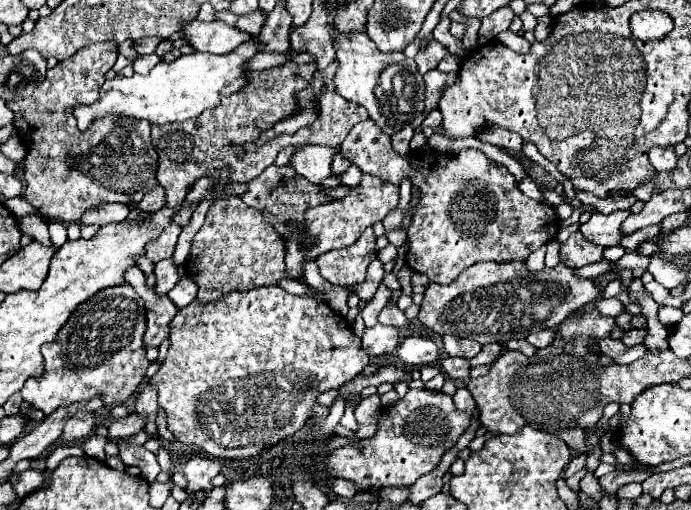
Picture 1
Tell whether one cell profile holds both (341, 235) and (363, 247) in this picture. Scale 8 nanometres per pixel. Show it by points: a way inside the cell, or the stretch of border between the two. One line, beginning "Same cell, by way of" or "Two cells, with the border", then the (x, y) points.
Two cells, with the border (316, 261), (322, 254), (330, 250), (352, 246), (364, 233), (364, 230), (372, 227)

